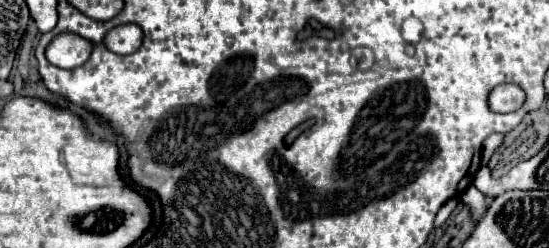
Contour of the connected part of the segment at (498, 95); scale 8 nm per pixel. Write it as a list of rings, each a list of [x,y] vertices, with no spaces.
[[[502,83],[488,95],[488,107],[494,113],[512,113],[525,101],[524,91],[515,84]]]

